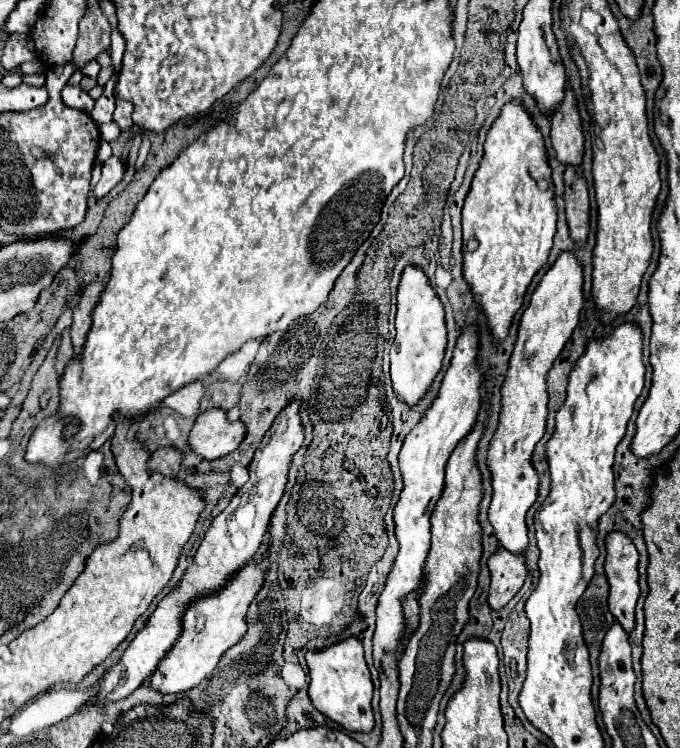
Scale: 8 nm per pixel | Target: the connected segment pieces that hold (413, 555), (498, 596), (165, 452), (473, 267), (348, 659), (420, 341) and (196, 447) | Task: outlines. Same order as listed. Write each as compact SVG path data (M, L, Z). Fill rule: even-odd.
M471 324L461 330L451 364L441 380L441 388L433 398L431 406L423 412L419 424L407 434L403 448L399 452L401 474L403 474L403 492L399 504L395 506L395 524L397 524L397 540L399 554L393 564L393 572L385 584L385 590L379 596L377 606L377 630L373 636L373 660L377 670L381 670L381 656L389 650L395 650L395 644L401 642L405 632L401 598L411 592L419 576L423 574L423 564L429 552L431 540L431 512L445 488L445 466L455 450L455 446L469 434L473 424L477 422L477 412L481 408L481 374L479 374L479 332L477 326Z
M499 548L487 564L491 570L491 588L487 602L493 610L501 610L521 590L525 582L525 560L519 554L511 554L505 552L505 548Z
M159 448L157 452L153 452L149 466L151 470L157 470L165 476L175 476L181 468L181 462L183 462L183 454L177 448ZM155 462L157 462L157 468L155 468Z
M509 100L501 108L499 118L491 124L487 132L485 154L479 162L479 168L475 172L471 190L463 206L463 276L475 292L475 300L481 304L489 318L495 342L507 336L511 320L523 304L527 286L531 284L537 270L543 268L543 264L547 262L549 250L553 246L555 222L555 186L551 178L545 138L533 122L531 112L519 100Z
M347 638L339 644L327 646L317 654L311 654L309 650L305 658L309 664L309 676L311 676L309 696L313 706L349 732L371 732L375 726L375 718L371 710L373 682L371 682L371 672L367 668L367 662L363 658L361 642Z
M417 264L405 266L397 288L397 316L395 316L395 342L391 346L391 380L393 390L405 404L417 404L429 390L433 378L441 370L443 352L447 344L445 308L435 294L423 268Z
M211 408L197 418L189 436L189 444L191 450L201 458L213 460L233 452L237 444L243 442L245 432L247 426L241 420L231 422L225 410Z

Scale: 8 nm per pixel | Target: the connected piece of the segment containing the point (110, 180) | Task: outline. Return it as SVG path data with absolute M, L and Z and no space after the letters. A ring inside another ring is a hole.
M111 156L105 164L103 164L103 172L101 172L101 180L95 186L95 196L105 196L111 192L111 188L115 184L119 184L123 180L125 168L121 164L121 160L117 156Z

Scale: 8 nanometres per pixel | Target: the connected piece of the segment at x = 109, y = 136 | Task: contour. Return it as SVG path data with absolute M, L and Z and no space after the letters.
M109 122L109 124L99 124L99 132L101 132L101 140L107 140L107 142L113 142L117 136L119 136L119 126L115 122Z

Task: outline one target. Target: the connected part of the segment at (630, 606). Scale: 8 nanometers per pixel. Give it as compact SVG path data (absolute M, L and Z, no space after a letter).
M611 532L607 536L607 540L605 540L605 546L607 546L605 574L607 574L609 586L611 586L611 592L609 592L609 610L617 618L617 622L625 628L625 632L629 634L635 628L635 606L637 606L637 598L641 594L641 588L639 588L639 570L637 570L639 552L633 546L631 538L625 536L623 532Z

